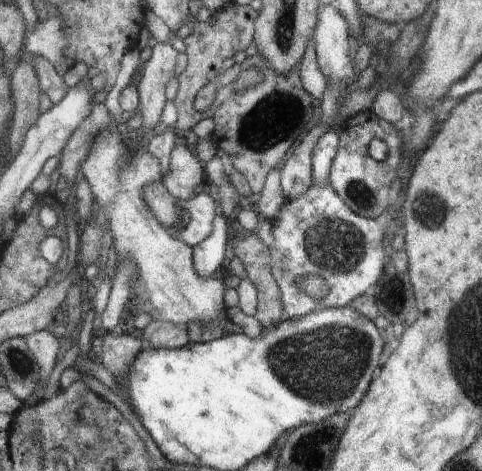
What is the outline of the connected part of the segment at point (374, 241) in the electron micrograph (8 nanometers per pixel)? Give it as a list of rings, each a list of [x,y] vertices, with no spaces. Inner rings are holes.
[[[311,183],[298,198],[287,198],[276,213],[275,241],[270,246],[272,276],[281,290],[285,317],[302,318],[326,308],[350,305],[368,286],[379,282],[384,274],[382,230],[378,220],[364,218],[351,209],[332,190],[332,185]],[[302,276],[320,276],[328,285],[328,294],[315,298],[304,293],[297,282]]]

